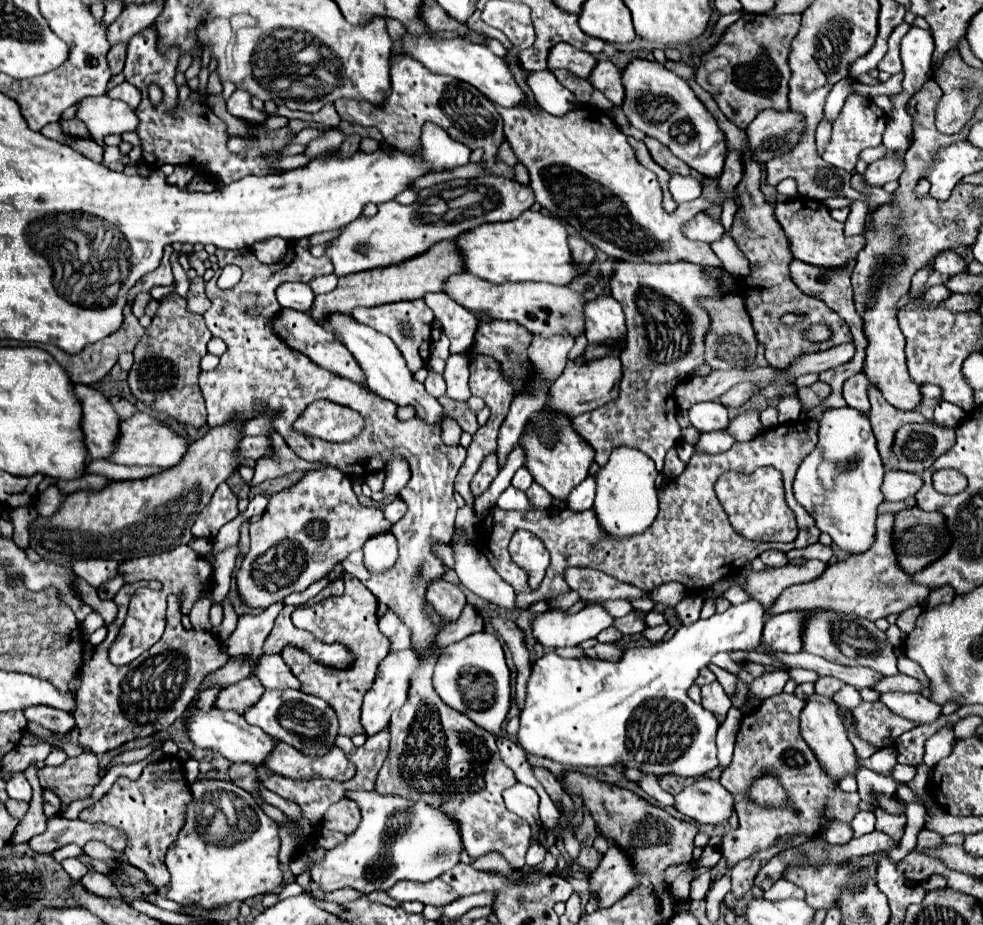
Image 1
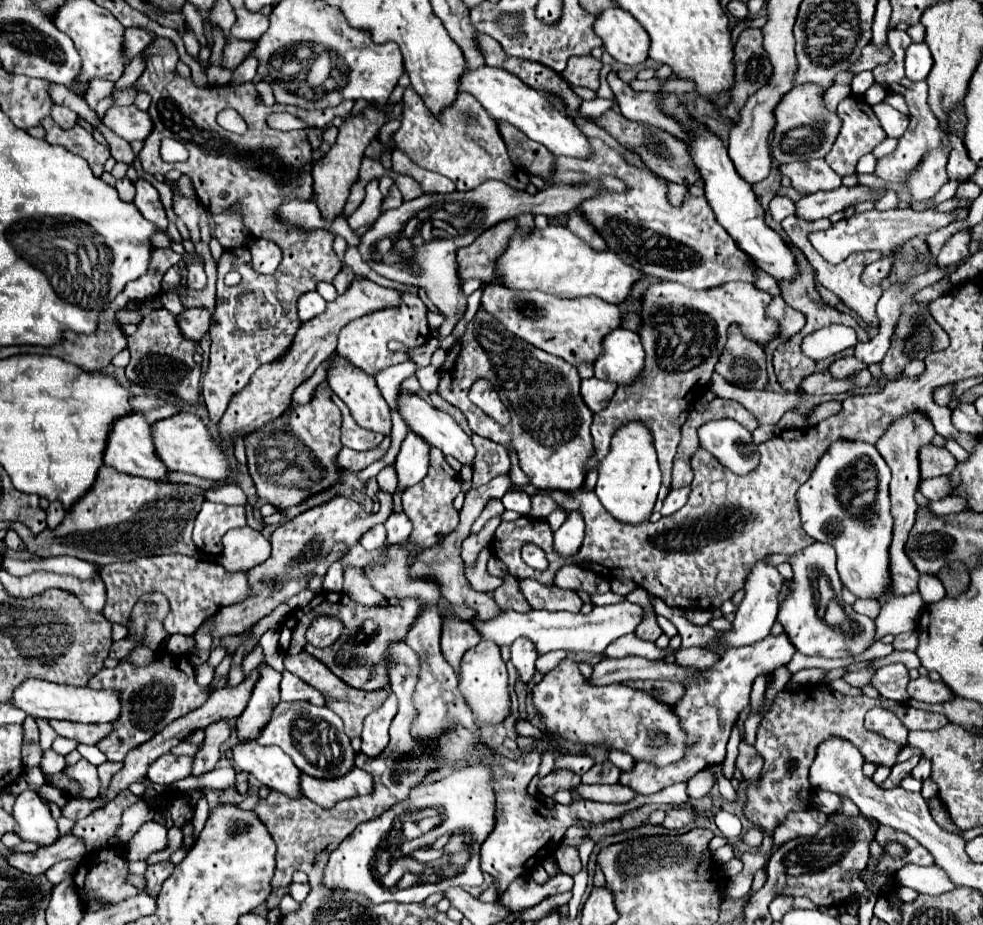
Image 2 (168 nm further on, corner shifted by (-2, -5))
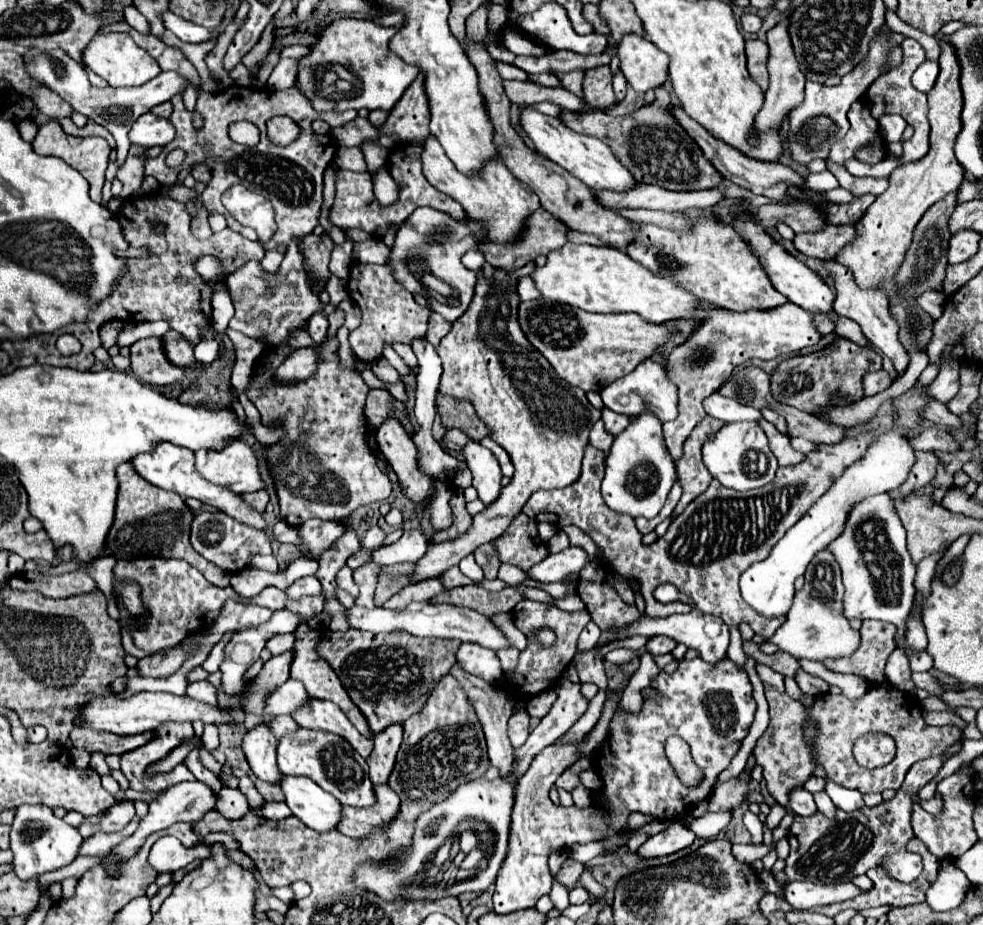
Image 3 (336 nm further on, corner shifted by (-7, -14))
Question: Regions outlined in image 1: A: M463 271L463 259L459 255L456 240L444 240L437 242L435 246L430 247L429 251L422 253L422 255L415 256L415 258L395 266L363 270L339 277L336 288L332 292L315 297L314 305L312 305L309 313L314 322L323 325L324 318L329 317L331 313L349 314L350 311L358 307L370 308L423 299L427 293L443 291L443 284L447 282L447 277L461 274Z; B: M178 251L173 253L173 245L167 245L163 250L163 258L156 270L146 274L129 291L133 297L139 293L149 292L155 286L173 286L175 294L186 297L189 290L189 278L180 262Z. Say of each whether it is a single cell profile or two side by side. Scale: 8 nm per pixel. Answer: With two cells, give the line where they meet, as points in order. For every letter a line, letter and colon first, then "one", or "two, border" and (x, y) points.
A: one
B: two, border (171, 253), (168, 260), (173, 285)

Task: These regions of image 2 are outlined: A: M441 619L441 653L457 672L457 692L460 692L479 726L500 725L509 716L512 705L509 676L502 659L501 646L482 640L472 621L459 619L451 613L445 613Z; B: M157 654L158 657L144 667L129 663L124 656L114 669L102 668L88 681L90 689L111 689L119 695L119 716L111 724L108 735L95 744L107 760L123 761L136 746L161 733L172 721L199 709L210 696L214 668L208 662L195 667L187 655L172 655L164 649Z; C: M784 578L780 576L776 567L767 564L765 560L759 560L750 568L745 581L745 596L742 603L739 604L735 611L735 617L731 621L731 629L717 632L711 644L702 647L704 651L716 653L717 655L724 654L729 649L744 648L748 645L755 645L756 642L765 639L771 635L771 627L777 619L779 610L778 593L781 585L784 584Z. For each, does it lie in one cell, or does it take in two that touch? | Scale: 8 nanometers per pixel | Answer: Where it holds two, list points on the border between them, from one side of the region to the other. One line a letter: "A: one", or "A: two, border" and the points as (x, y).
A: two, border (483, 640), (471, 646), (461, 656), (456, 671)
B: two, border (195, 667), (195, 680), (203, 688), (210, 691)
C: one

